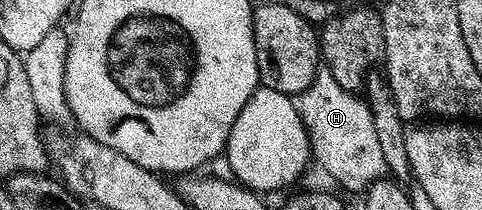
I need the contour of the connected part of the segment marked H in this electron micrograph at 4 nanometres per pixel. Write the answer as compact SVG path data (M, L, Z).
M319 68L313 83L299 94L298 113L310 137L311 156L321 169L350 191L363 192L387 174L384 151L376 136L369 104L349 89L340 87L330 69Z

